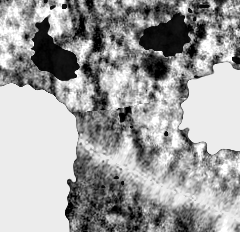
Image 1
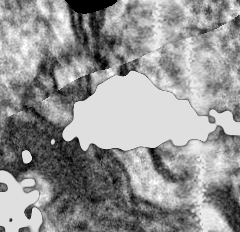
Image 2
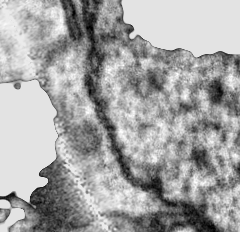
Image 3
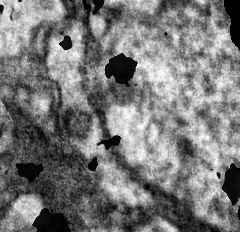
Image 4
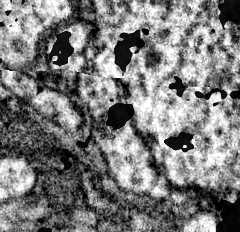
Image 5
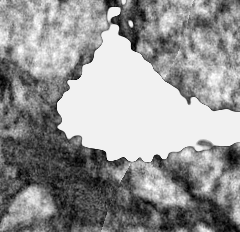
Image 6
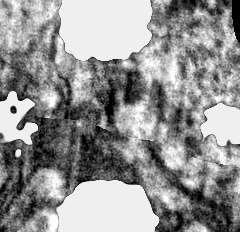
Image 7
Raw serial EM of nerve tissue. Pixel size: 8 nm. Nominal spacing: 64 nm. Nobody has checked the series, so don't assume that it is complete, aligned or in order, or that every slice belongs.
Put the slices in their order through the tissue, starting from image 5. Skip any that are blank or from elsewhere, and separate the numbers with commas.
5, 1, 2, 3, 6, 4, 7

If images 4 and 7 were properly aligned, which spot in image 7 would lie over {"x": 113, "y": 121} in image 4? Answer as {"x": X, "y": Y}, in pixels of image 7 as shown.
{"x": 121, "y": 119}

